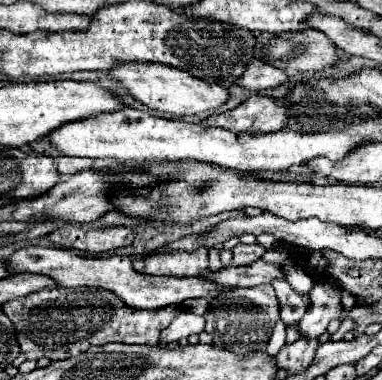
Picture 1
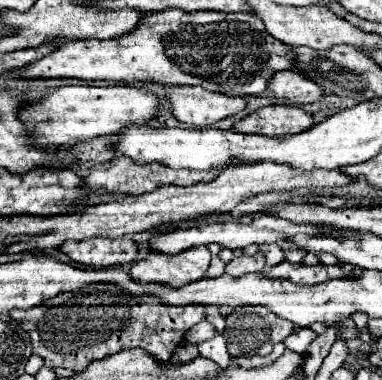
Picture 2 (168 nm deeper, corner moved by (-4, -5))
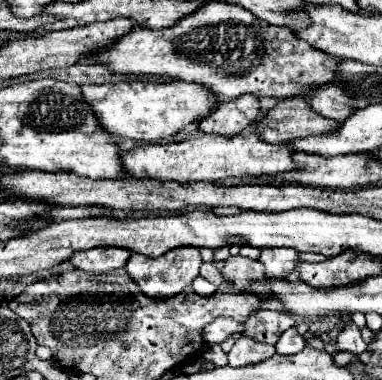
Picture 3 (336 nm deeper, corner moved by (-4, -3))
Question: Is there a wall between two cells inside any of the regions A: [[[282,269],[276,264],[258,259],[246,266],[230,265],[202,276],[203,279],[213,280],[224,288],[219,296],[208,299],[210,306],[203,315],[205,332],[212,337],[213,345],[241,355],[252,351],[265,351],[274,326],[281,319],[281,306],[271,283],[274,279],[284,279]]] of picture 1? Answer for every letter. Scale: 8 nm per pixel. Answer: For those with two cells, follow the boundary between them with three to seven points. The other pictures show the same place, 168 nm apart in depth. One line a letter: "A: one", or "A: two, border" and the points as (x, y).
A: two, border (270, 283), (247, 286), (224, 288)

